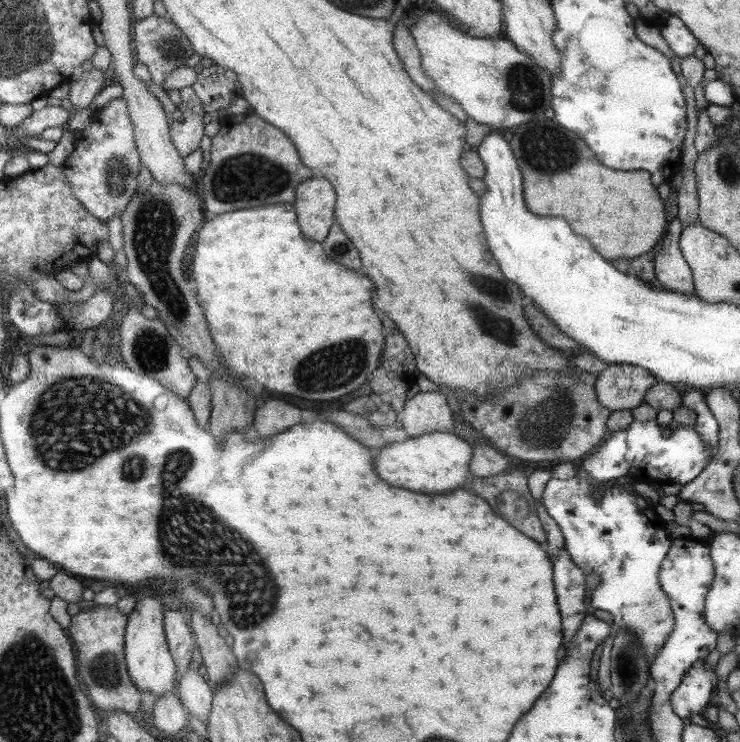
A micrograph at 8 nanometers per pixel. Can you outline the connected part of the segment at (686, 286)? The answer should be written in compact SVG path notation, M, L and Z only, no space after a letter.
M676 216L668 225L668 236L662 240L662 249L654 258L656 283L666 290L694 296L692 269L680 250L682 223Z

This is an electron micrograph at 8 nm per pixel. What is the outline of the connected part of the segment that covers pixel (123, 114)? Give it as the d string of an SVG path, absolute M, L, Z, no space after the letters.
M121 97L111 99L101 109L94 110L88 127L73 131L74 151L61 166L71 181L75 196L83 203L84 208L104 223L115 214L119 217L124 214L138 188L136 176L141 156L138 156L134 144L132 122L128 102Z

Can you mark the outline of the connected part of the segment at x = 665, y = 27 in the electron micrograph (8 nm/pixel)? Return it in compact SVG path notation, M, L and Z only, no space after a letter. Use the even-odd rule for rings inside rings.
M670 16L668 20L661 23L660 34L668 46L674 50L674 54L681 58L693 55L696 46L699 45L698 39L694 38L684 21L676 16Z

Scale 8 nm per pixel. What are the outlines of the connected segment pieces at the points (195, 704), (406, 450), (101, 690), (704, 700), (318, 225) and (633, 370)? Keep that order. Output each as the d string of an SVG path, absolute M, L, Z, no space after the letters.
M190 667L180 673L180 686L176 695L189 710L188 714L194 714L206 724L212 709L213 689L198 671Z
M430 432L417 437L408 437L404 442L393 442L375 450L376 468L380 468L380 476L388 480L388 484L396 484L398 488L412 488L412 492L428 492L428 494L442 494L450 490L462 489L471 472L470 458L475 458L472 448L454 432Z
M94 605L71 616L68 627L69 635L75 640L76 658L79 664L80 678L88 686L88 694L98 709L122 710L132 712L132 716L143 716L140 713L142 692L136 687L124 662L124 632L129 618L118 612L116 605Z
M706 660L694 662L670 697L674 714L682 720L690 719L694 714L704 714L714 703L717 686L716 670L708 670Z
M314 175L298 186L295 208L304 234L322 242L334 224L336 192L326 178Z
M613 364L604 369L596 381L600 404L611 411L638 408L646 402L647 392L657 378L645 368L631 364Z

